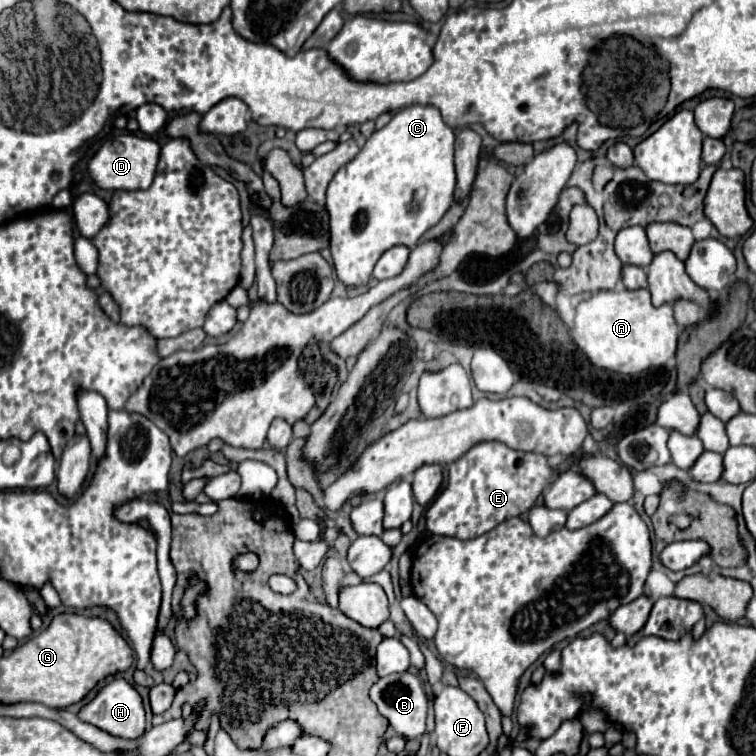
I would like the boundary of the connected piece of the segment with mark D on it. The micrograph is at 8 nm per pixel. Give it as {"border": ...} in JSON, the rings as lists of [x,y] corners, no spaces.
{"border":[[[122,133],[102,143],[102,147],[88,161],[88,173],[100,189],[110,189],[110,191],[148,189],[154,179],[158,155],[160,155],[160,145],[154,139],[132,135],[132,133]]]}

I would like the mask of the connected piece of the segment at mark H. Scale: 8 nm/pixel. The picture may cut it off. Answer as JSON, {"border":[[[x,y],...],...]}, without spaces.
{"border":[[[116,677],[112,679],[110,683],[106,683],[98,695],[88,701],[80,711],[78,711],[78,717],[90,725],[96,725],[98,729],[110,733],[110,735],[116,735],[116,737],[128,737],[128,739],[134,739],[134,737],[140,737],[144,733],[144,727],[146,727],[146,713],[144,713],[144,705],[142,705],[142,697],[140,693],[122,677]]]}

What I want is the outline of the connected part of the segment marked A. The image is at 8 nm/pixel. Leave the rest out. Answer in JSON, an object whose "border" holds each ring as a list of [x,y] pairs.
{"border":[[[648,289],[596,291],[590,299],[578,303],[570,339],[578,351],[598,369],[634,375],[650,367],[662,367],[674,359],[680,327],[674,321],[672,305],[654,307]]]}

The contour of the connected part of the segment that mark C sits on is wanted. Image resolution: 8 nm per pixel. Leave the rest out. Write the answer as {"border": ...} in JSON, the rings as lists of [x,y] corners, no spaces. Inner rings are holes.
{"border":[[[412,105],[400,109],[384,129],[374,131],[366,139],[366,145],[360,149],[360,153],[348,165],[344,165],[330,181],[326,193],[326,209],[330,213],[330,251],[334,257],[334,269],[338,279],[346,287],[368,285],[372,269],[380,255],[396,245],[414,247],[416,241],[430,227],[434,227],[452,207],[454,191],[454,131],[442,121],[438,109],[434,109],[432,105]],[[420,187],[426,187],[426,197],[418,201],[416,209],[412,209],[412,195]]]}

